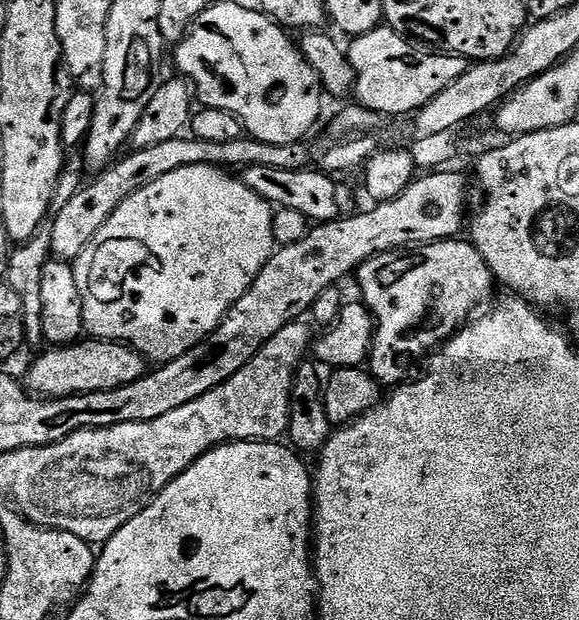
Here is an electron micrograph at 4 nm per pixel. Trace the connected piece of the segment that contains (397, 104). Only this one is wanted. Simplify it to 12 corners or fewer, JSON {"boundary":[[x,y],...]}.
{"boundary":[[389,27],[353,38],[357,104],[417,113],[467,58]]}

